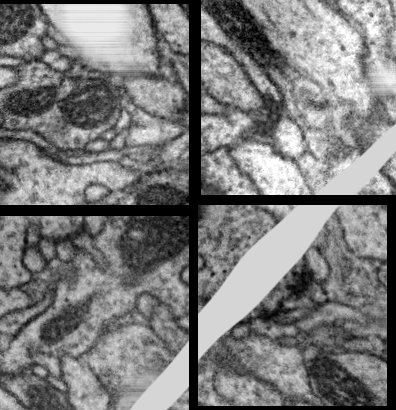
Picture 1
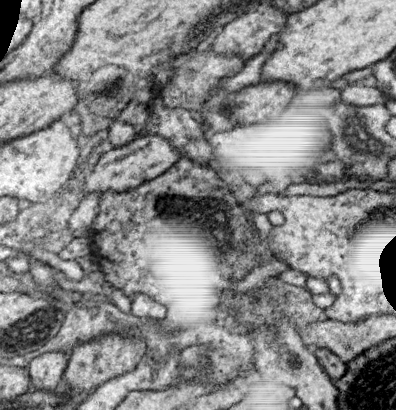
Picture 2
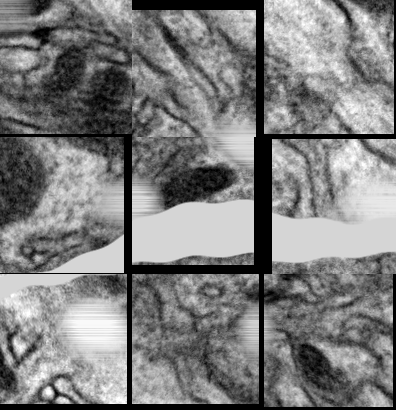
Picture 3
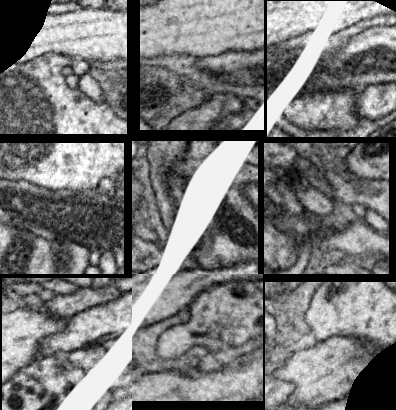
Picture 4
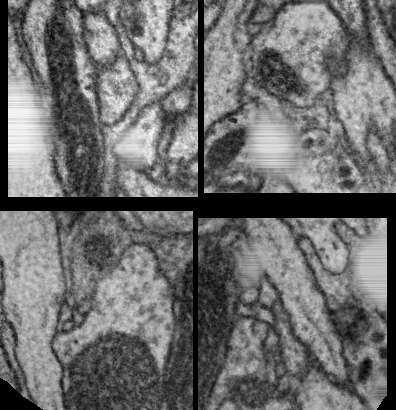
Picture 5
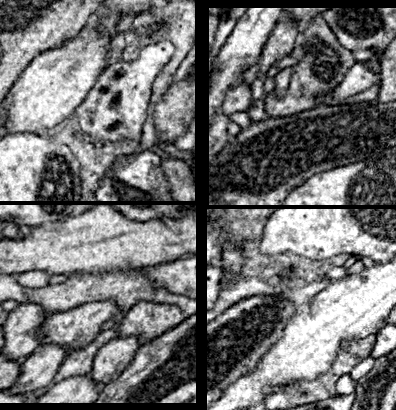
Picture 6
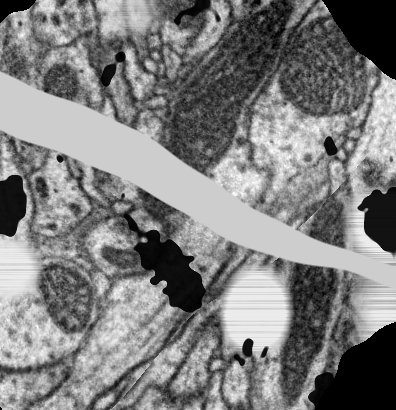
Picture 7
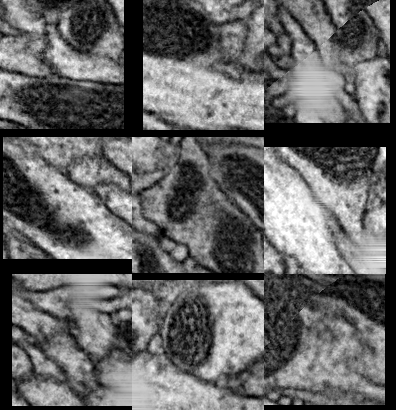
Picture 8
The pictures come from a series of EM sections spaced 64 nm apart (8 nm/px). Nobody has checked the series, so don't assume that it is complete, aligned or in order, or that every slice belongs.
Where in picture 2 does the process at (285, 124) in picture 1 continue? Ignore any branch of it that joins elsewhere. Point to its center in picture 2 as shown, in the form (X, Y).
(121, 132)

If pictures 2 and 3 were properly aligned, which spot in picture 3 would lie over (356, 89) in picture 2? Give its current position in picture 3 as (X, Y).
(73, 35)

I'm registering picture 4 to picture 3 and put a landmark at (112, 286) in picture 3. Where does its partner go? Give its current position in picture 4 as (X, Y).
(156, 90)

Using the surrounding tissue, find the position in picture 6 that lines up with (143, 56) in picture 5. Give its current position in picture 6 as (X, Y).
(104, 321)

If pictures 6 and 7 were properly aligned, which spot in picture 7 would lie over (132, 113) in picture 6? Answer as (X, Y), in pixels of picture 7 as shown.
(77, 201)

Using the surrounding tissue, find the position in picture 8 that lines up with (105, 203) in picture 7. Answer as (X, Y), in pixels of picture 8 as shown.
(237, 1)

